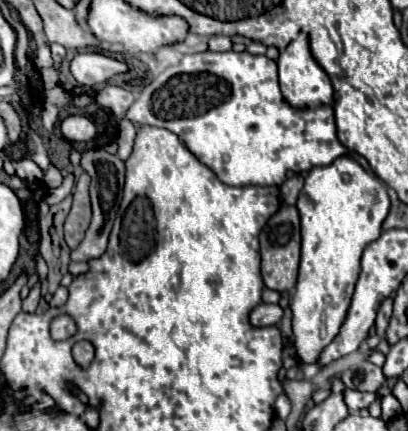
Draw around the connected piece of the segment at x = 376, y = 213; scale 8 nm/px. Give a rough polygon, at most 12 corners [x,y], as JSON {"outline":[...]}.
{"outline":[[351,158],[309,172],[297,200],[297,362],[339,334],[387,186]]}

